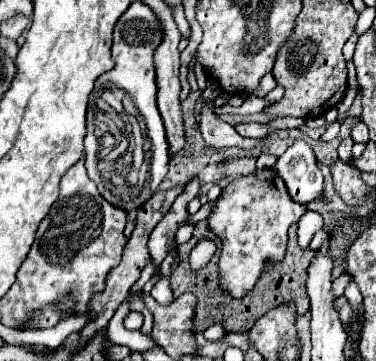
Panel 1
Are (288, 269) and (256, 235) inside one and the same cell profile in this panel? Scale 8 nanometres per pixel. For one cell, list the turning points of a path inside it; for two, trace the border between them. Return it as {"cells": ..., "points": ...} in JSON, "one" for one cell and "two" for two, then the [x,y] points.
{"cells":"two","points":[[241,299],[255,287],[257,280],[260,280],[260,277],[264,275],[264,269],[269,262],[284,260],[288,244]]}

